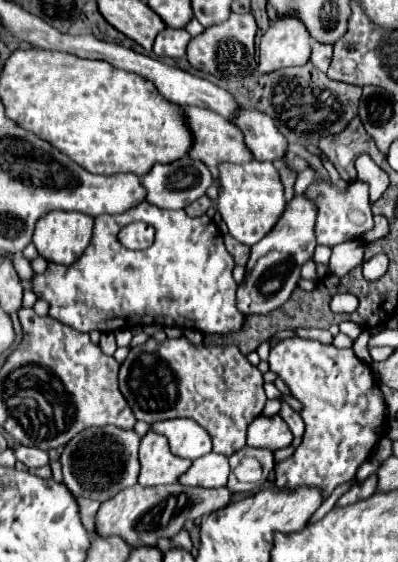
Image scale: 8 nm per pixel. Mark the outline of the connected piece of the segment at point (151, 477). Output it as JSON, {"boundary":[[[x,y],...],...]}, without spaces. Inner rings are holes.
{"boundary":[[[148,432],[140,444],[140,486],[160,486],[174,484],[180,474],[190,468],[192,460],[178,458],[170,452],[168,440],[162,434]]]}

